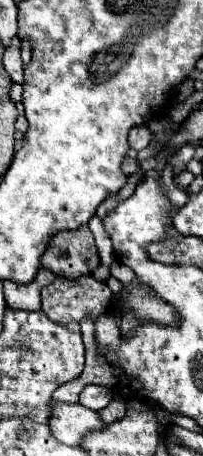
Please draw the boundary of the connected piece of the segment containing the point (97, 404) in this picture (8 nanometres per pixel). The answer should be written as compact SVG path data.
M87 384L79 396L79 404L91 410L101 410L109 402L111 402L111 390L105 386L97 386L97 384Z

